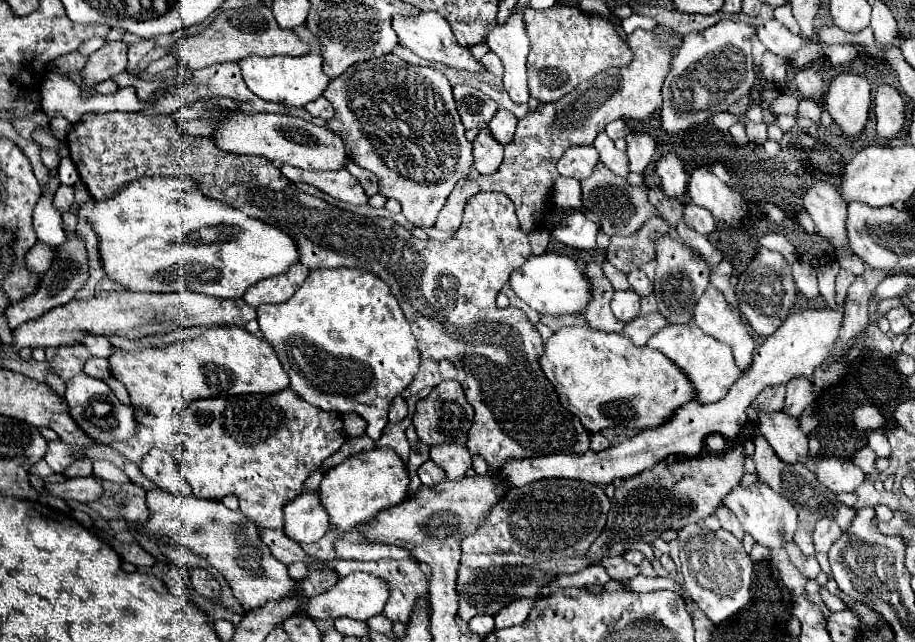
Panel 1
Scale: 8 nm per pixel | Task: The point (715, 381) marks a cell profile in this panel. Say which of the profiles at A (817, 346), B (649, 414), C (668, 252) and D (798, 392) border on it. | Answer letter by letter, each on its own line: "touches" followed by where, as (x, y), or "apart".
A: touches (723, 396)
B: touches (677, 365)
C: touches (681, 323)
D: apart

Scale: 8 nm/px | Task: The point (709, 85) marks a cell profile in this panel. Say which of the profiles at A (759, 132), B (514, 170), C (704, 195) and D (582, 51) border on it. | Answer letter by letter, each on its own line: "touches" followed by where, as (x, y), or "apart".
A: apart
B: touches (663, 80)
C: apart
D: apart

